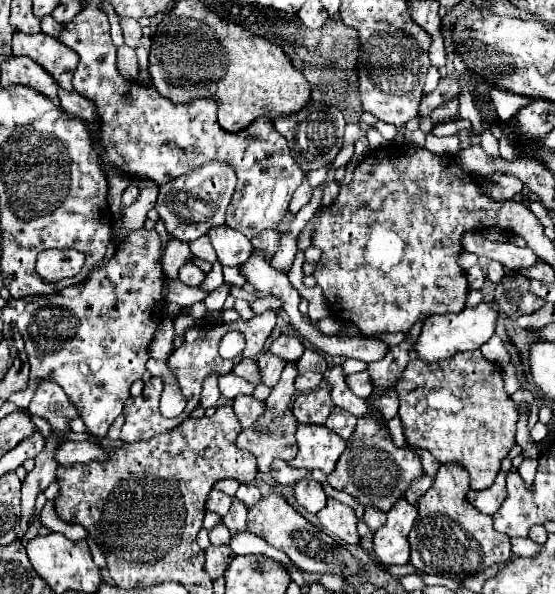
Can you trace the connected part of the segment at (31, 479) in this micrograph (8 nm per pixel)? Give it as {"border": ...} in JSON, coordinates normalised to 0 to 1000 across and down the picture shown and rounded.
{"border":[[[85,739],[81,756],[67,766],[63,773],[63,790],[49,796],[41,820],[38,820],[38,870],[34,870],[34,897],[31,911],[38,911],[49,897],[59,857],[63,857],[63,840],[70,830],[77,830],[95,810],[99,810],[99,790],[103,779],[95,776],[95,756],[110,746],[114,739]]]}

